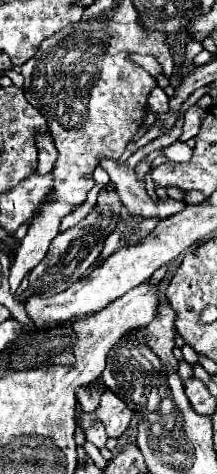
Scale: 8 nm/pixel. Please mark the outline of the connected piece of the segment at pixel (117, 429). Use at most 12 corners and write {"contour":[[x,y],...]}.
{"contour":[[111,390],[95,416],[81,416],[83,430],[101,420],[111,438],[127,430],[133,412]]}

